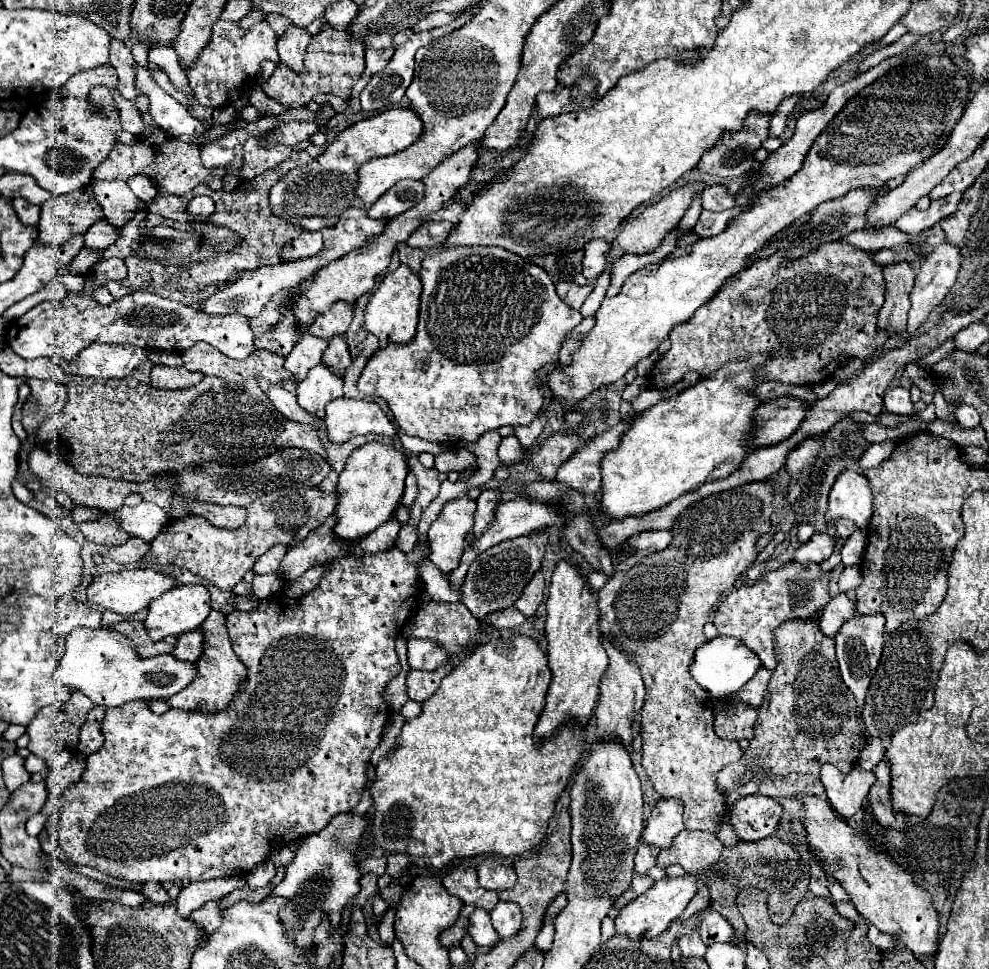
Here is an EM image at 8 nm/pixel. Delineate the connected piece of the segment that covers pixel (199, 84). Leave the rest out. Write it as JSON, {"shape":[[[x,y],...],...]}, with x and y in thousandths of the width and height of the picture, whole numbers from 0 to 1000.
{"shape":[[[220,20],[218,26],[214,28],[216,28],[214,42],[208,46],[206,55],[202,55],[198,67],[194,67],[194,71],[190,71],[188,77],[202,107],[218,112],[226,108],[226,92],[231,92],[231,88],[247,90],[251,79],[253,84],[259,79],[265,63],[269,61],[281,63],[279,55],[281,38],[277,36],[277,32],[269,22],[255,26],[251,32],[245,32],[241,24],[229,24],[224,20]]]}

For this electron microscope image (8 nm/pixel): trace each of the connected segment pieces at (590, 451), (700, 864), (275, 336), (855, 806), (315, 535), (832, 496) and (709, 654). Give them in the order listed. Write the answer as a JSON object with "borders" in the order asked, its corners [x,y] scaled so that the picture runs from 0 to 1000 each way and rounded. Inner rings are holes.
{"borders":[[[[635,434],[623,439],[621,443],[595,455],[586,465],[582,465],[574,478],[570,478],[562,490],[564,498],[570,498],[586,509],[603,511],[607,507],[607,474],[611,467],[625,461],[627,449],[635,443]]],[[[690,858],[675,876],[665,882],[665,893],[675,895],[686,891],[692,899],[710,899],[728,886],[730,870],[722,860],[716,858]]],[[[299,296],[299,300],[293,302],[291,311],[283,313],[281,333],[257,352],[259,360],[267,360],[267,362],[273,362],[273,364],[279,364],[279,366],[291,366],[295,356],[301,354],[301,350],[305,348],[305,340],[299,337],[301,333],[299,333],[295,315],[297,315],[297,307],[303,304],[303,302],[305,302],[305,296]]],[[[831,789],[829,804],[835,812],[835,820],[843,837],[849,843],[857,845],[859,841],[874,833],[876,820],[884,810],[886,800],[884,796],[876,796],[868,789],[863,789],[859,798],[847,796],[843,789]]],[[[332,534],[328,542],[324,542],[324,546],[317,546],[303,562],[291,567],[281,587],[281,593],[287,600],[299,598],[317,583],[326,583],[330,579],[346,575],[348,571],[352,571],[352,567],[356,567],[356,562],[344,562],[344,558],[336,554],[336,542],[338,538],[336,534]]],[[[854,485],[845,492],[837,512],[835,538],[859,536],[868,544],[878,544],[882,531],[882,507],[872,488]]],[[[724,657],[720,662],[714,662],[712,666],[708,666],[702,674],[702,680],[698,684],[698,697],[704,705],[708,705],[722,721],[734,719],[738,715],[748,713],[766,692],[768,688],[768,680],[756,672],[752,666],[748,666],[748,662],[742,662],[740,657]]]]}

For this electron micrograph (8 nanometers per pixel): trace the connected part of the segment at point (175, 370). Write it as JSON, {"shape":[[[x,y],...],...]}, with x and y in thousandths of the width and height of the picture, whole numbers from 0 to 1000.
{"shape":[[[158,377],[152,385],[152,391],[158,399],[162,401],[186,401],[194,399],[200,393],[204,393],[202,383],[190,383],[188,379],[168,379],[168,377]]]}

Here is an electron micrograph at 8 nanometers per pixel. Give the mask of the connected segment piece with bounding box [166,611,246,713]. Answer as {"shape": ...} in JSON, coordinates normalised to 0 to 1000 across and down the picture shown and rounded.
{"shape":[[[212,631],[210,639],[202,647],[206,651],[206,678],[198,682],[198,688],[202,688],[202,703],[196,703],[196,707],[190,707],[190,711],[182,713],[176,719],[170,719],[168,725],[172,730],[188,732],[188,734],[200,734],[200,736],[224,736],[233,730],[235,719],[243,713],[243,707],[249,701],[249,686],[235,674],[233,655],[229,649],[229,635],[224,631]]]}

